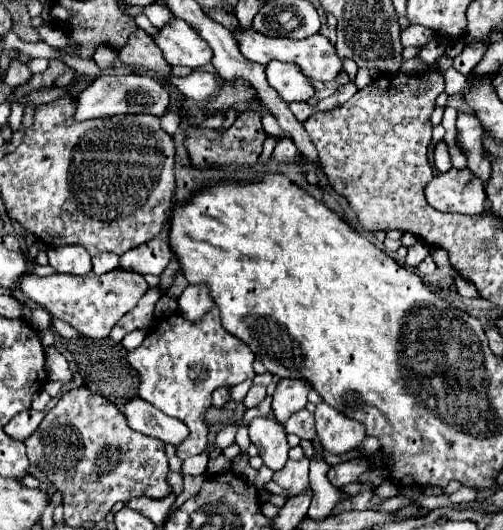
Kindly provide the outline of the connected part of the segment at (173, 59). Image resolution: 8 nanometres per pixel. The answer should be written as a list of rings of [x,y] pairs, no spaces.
[[[175,19],[167,27],[159,29],[155,45],[163,51],[171,65],[185,65],[191,69],[201,69],[213,57],[209,45],[189,27],[185,21]]]

